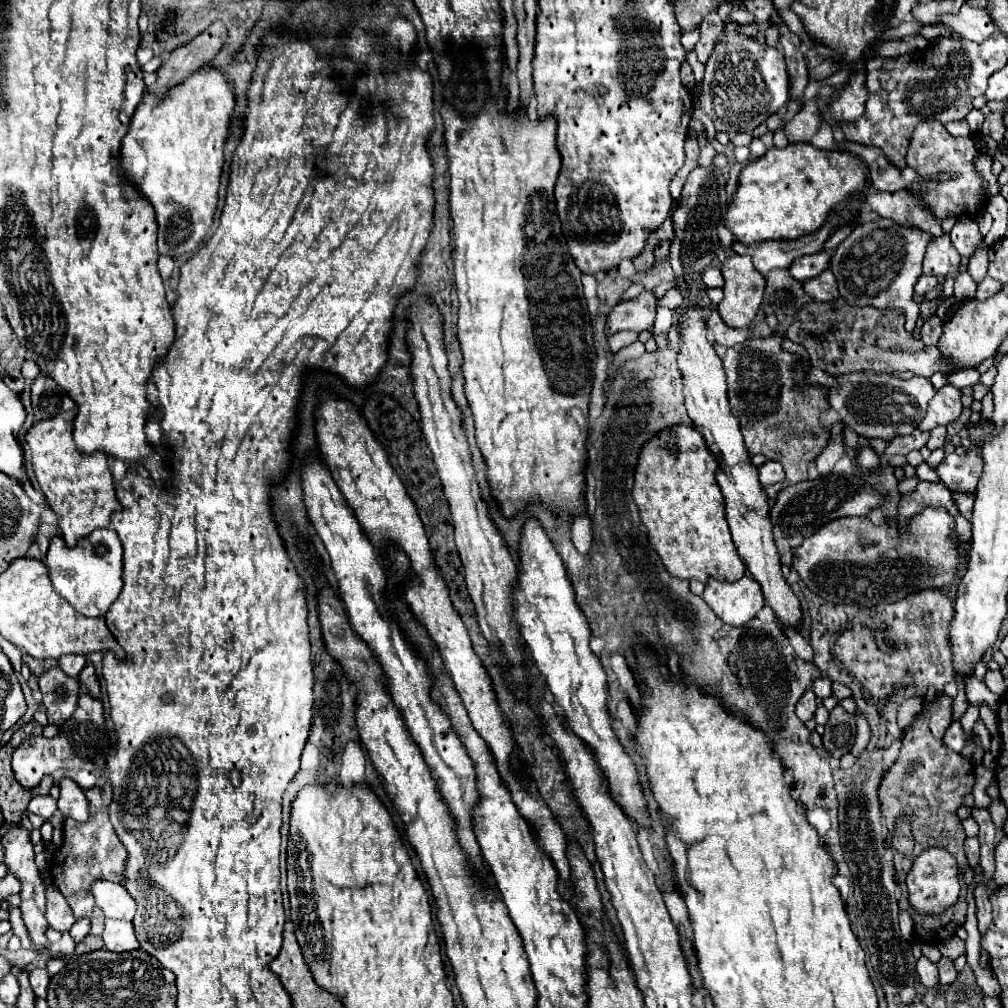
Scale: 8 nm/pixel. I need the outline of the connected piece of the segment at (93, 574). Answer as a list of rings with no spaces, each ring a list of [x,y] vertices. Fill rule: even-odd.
[[[95,529],[91,535],[79,539],[75,547],[67,547],[65,541],[59,535],[55,535],[51,539],[45,563],[55,591],[63,599],[67,599],[77,613],[85,617],[103,617],[121,593],[123,547],[113,529]]]

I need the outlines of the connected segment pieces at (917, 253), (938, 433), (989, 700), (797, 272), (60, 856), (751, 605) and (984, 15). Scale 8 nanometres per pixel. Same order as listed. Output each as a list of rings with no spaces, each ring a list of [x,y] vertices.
[[[875,219],[861,223],[837,247],[831,257],[831,271],[837,277],[841,297],[851,305],[873,305],[879,309],[897,307],[905,311],[905,329],[913,333],[919,317],[919,305],[913,303],[913,285],[921,275],[921,261],[933,235],[917,227],[899,225],[893,219]]]
[[[935,427],[935,429],[931,431],[931,437],[929,437],[929,441],[927,441],[927,447],[929,447],[931,451],[933,451],[933,449],[937,449],[937,447],[943,447],[945,437],[947,437],[945,427]]]
[[[975,675],[967,677],[965,683],[967,683],[967,689],[965,689],[965,691],[967,691],[967,701],[969,701],[969,705],[975,705],[975,707],[987,705],[991,711],[997,709],[999,697],[997,697],[995,693],[991,693],[985,683],[981,683],[979,679],[975,679]]]
[[[821,251],[821,253],[815,253],[815,255],[797,257],[787,271],[793,279],[805,281],[805,279],[811,279],[811,277],[817,277],[823,269],[827,269],[827,263],[829,263],[829,255],[825,251]]]
[[[107,781],[97,783],[93,789],[85,791],[89,799],[89,821],[87,823],[77,823],[73,819],[65,819],[63,827],[63,845],[55,851],[53,861],[51,861],[51,877],[53,885],[63,893],[67,899],[75,919],[81,917],[91,917],[93,911],[93,895],[89,891],[89,885],[97,879],[107,879],[121,883],[121,873],[123,873],[123,863],[125,863],[125,847],[121,841],[115,837],[115,831],[109,823],[107,807],[111,803],[111,787]]]
[[[747,575],[733,583],[709,579],[703,599],[715,611],[715,615],[729,625],[743,625],[751,621],[765,605],[759,583]]]
[[[967,3],[961,7],[961,11],[957,15],[943,15],[941,23],[953,27],[955,33],[959,33],[961,37],[977,41],[977,43],[985,41],[997,29],[995,21],[991,19],[987,9],[971,7]]]

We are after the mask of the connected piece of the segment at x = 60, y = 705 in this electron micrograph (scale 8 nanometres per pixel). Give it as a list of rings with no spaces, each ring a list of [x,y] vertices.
[[[53,667],[39,677],[39,689],[43,693],[43,705],[47,709],[49,723],[63,725],[63,721],[67,721],[77,707],[79,681],[65,675],[59,667]]]

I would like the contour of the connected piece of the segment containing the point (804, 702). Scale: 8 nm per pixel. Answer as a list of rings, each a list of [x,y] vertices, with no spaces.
[[[807,689],[807,693],[799,699],[795,713],[797,713],[797,717],[805,723],[805,721],[809,721],[809,719],[815,717],[815,707],[817,707],[817,705],[815,705],[815,693],[813,693],[811,689]]]

